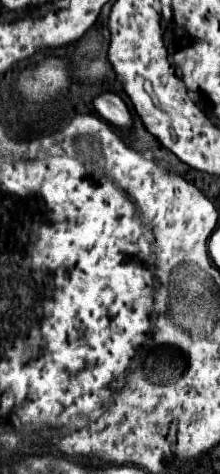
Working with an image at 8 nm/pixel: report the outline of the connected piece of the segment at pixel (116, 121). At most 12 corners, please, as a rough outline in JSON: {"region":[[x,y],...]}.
{"region":[[102,93],[94,107],[114,127],[132,129],[118,95]]}

